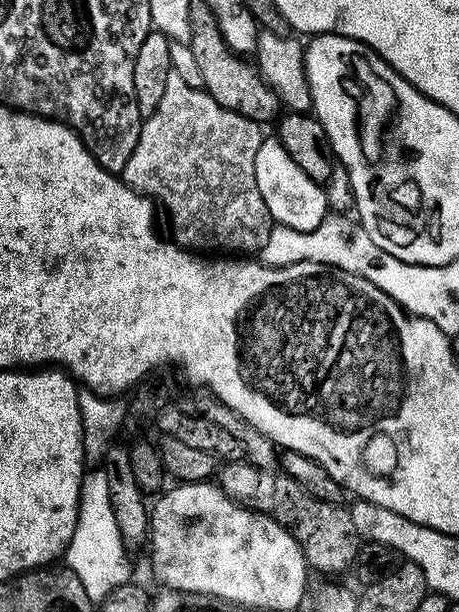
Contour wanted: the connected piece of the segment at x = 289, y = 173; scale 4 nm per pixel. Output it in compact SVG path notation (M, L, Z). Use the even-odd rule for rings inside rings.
M275 136L263 138L258 151L256 151L256 183L260 195L268 206L271 220L279 225L292 227L296 231L310 233L320 225L328 215L328 199L325 188L310 179L288 151Z

